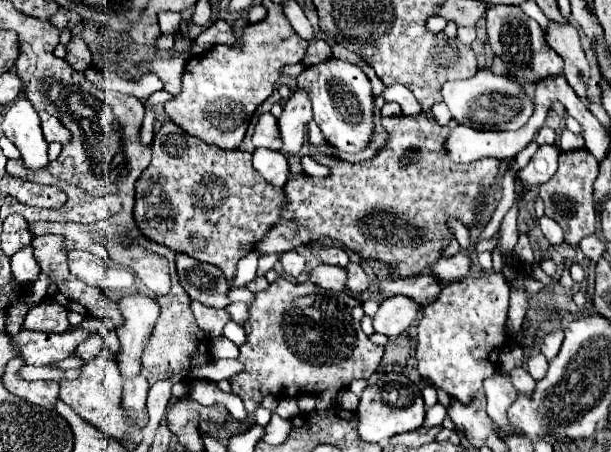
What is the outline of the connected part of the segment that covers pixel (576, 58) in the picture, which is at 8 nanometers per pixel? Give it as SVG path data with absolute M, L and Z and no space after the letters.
M550 21L546 41L564 59L564 77L568 79L568 85L576 91L576 95L580 95L580 99L586 99L590 65L584 55L578 31L572 25L556 27L556 23Z

